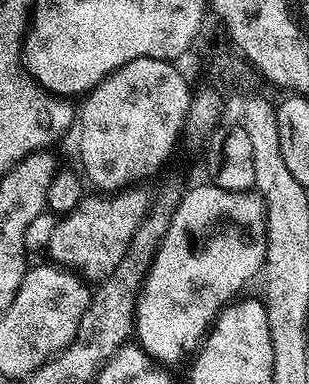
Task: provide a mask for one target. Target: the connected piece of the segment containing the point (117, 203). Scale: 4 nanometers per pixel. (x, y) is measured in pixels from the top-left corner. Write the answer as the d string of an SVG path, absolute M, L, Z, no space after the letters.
M127 188L109 196L94 197L98 198L83 197L75 210L59 217L56 232L52 232L48 255L51 263L98 284L112 276L112 272L116 272L116 264L124 260L124 252L128 252L128 244L132 244L132 236L136 236L136 228L146 215L148 197L142 188Z

